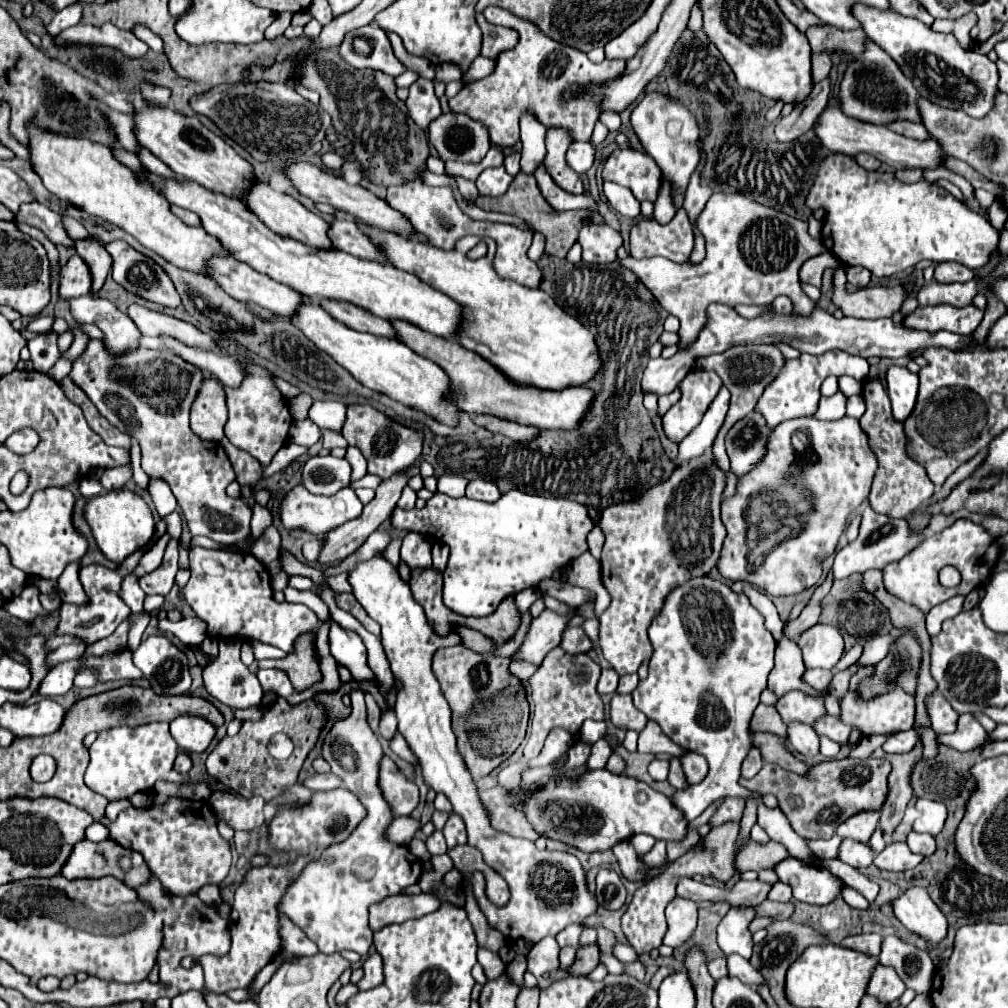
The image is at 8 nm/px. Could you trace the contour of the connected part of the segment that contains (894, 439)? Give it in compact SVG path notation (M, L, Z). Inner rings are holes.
M869 376L863 380L863 400L865 400L865 414L861 416L859 424L863 432L869 436L869 444L877 454L879 468L873 478L869 504L875 512L893 516L893 518L905 518L911 510L925 504L933 496L933 482L925 474L925 468L921 468L919 462L907 456L907 436L901 422L893 420L889 396L883 386L883 382L877 376Z

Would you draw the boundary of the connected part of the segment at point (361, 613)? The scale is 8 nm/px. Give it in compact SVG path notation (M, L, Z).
M337 594L337 598L335 598L335 602L337 602L337 606L341 608L341 610L345 610L345 612L349 612L349 614L353 614L371 634L375 634L375 636L379 636L379 628L377 628L377 622L373 622L373 620L369 620L369 616L365 616L365 610L361 608L361 604L357 604L357 600L355 600L355 596L353 594Z

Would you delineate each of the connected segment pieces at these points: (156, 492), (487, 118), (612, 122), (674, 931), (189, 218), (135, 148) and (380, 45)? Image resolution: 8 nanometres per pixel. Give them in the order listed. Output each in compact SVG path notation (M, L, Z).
M151 480L151 482L149 482L149 490L151 490L151 494L155 496L153 500L157 502L155 508L157 508L159 516L171 514L171 512L177 508L177 500L175 500L171 488L169 488L163 480Z
M487 6L483 14L491 24L517 30L519 44L499 54L495 72L491 76L465 84L463 90L455 98L449 100L451 112L457 112L457 114L461 112L469 116L471 120L481 122L487 128L491 142L495 142L497 146L513 146L519 140L519 116L523 108L527 106L537 114L537 118L547 128L551 126L569 128L573 140L587 142L599 118L597 110L599 110L603 94L601 90L597 94L583 92L575 96L573 100L565 100L563 94L573 84L581 84L581 86L603 84L605 86L609 80L615 80L617 76L621 76L621 72L625 72L625 60L605 58L601 64L593 64L587 58L587 54L571 46L555 42L537 24L523 20L505 8Z
M607 110L607 112L603 112L601 114L601 118L599 118L607 128L609 128L610 132L615 132L615 130L619 130L619 126L621 126L621 120L619 120L619 114L613 114L611 110Z
M675 898L667 910L667 934L663 938L663 944L675 948L681 946L695 930L697 924L697 904L685 898Z
M171 206L171 210L185 222L185 224L189 224L189 226L201 226L201 220L199 220L199 216L195 214L195 212L189 212L187 208L179 208L179 206Z
M107 110L107 118L117 134L117 140L119 140L119 146L133 152L133 154L139 154L141 150L141 144L135 136L135 120L133 116L129 114L121 114L121 112L115 112L115 110Z
M363 26L349 32L339 46L339 56L353 68L377 68L393 78L407 70L395 58L385 32L377 26Z

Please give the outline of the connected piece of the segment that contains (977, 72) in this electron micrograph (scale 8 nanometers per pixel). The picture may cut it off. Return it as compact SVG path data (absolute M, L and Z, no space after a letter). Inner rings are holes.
M857 4L853 14L863 24L863 30L867 32L867 36L875 44L879 44L893 60L897 60L897 66L901 68L901 72L913 82L913 86L917 88L917 92L923 98L931 100L933 104L937 104L941 108L963 110L965 114L969 114L973 118L983 118L983 116L987 116L995 108L995 96L999 92L999 88L997 88L999 72L997 72L995 62L991 62L987 56L981 56L981 54L977 54L973 50L963 50L959 46L959 42L951 34L937 34L929 26L921 24L919 20L905 18L905 16L893 12L893 10L891 12L881 12L881 10Z

